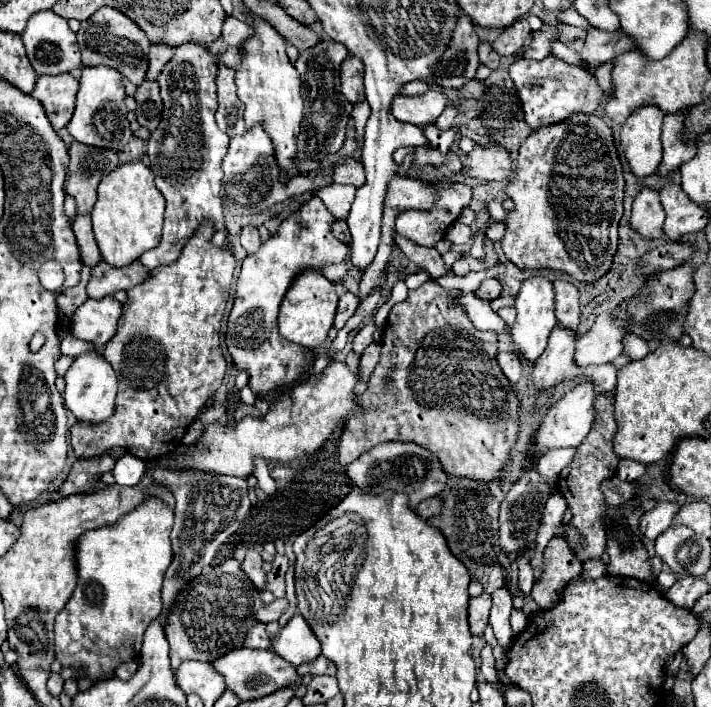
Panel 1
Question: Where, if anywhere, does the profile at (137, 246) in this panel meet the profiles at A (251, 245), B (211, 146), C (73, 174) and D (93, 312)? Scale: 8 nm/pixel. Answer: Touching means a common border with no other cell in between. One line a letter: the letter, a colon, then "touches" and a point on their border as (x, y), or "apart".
A: apart
B: touches (164, 210)
C: touches (99, 183)
D: apart

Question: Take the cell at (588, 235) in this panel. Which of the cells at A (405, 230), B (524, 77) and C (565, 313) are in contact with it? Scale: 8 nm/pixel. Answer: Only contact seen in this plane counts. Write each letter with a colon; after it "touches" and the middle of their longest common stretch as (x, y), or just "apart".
A: apart
B: touches (563, 119)
C: touches (575, 281)

